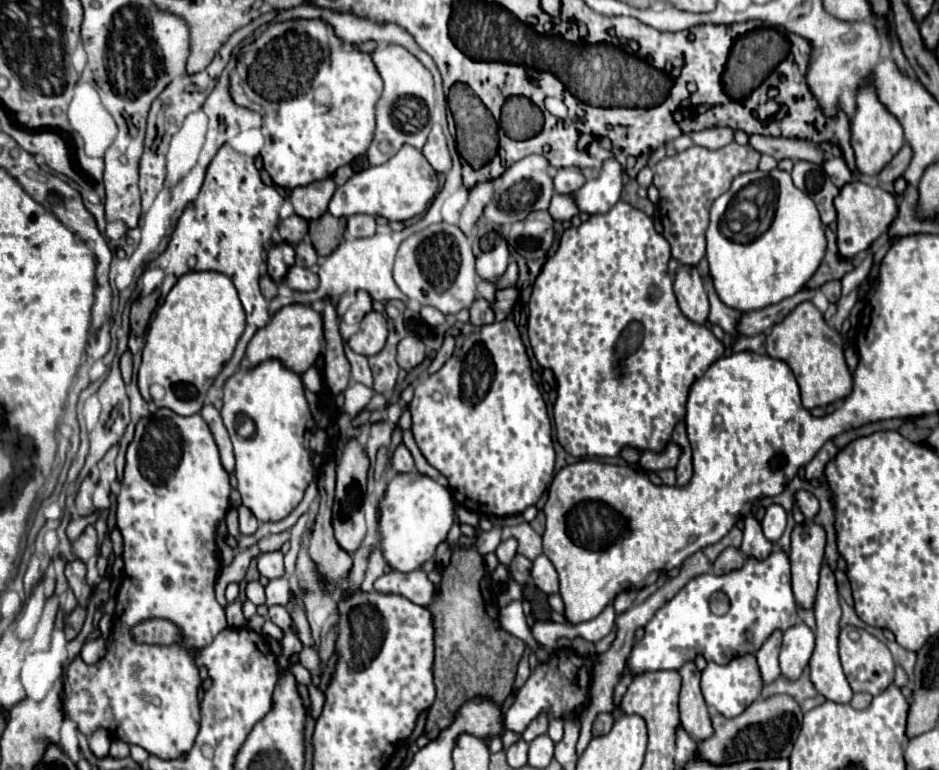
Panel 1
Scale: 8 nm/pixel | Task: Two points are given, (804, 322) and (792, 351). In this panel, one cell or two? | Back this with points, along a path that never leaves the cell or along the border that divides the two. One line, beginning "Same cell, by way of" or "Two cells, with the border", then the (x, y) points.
Same cell, by way of (793, 348)

